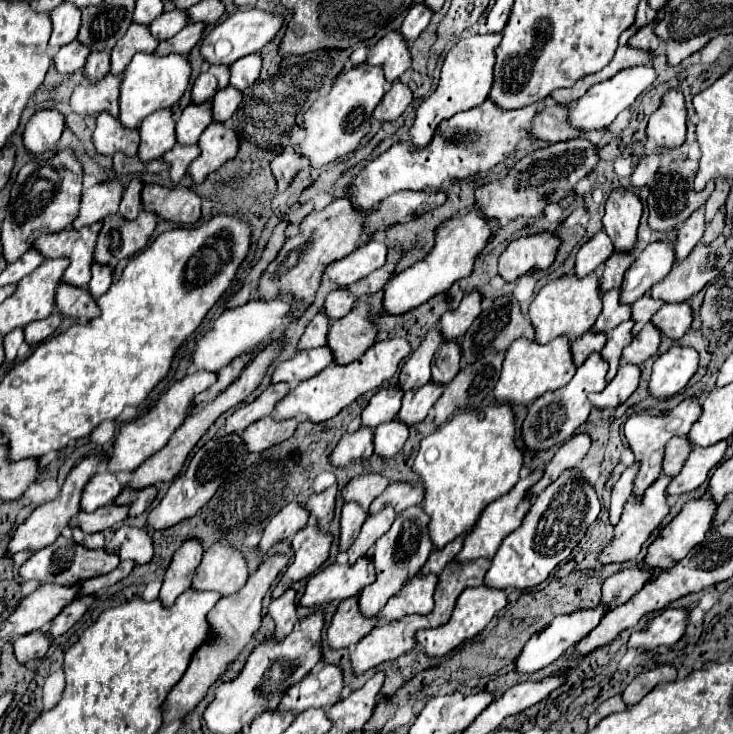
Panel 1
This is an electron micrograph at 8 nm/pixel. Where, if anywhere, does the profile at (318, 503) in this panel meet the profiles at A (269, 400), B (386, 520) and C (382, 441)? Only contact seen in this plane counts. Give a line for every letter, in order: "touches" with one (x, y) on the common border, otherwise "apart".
A: apart
B: apart
C: apart

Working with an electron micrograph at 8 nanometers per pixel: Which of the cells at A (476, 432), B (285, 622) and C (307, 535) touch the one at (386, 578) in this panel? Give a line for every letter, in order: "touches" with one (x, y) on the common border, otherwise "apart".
A: touches (427, 526)
B: apart
C: apart

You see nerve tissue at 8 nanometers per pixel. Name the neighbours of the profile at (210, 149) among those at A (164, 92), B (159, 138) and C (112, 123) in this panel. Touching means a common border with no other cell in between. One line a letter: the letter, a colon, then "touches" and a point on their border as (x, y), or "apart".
A: apart
B: apart
C: apart

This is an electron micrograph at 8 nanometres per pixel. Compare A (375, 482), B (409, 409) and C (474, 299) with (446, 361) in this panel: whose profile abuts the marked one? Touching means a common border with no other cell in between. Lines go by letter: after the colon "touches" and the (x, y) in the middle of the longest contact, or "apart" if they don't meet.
A: apart
B: touches (436, 383)
C: touches (451, 340)

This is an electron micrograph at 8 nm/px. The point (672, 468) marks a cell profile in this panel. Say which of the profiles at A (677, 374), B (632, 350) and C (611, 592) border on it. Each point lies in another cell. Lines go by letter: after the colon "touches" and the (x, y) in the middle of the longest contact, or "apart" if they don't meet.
A: apart
B: apart
C: apart

